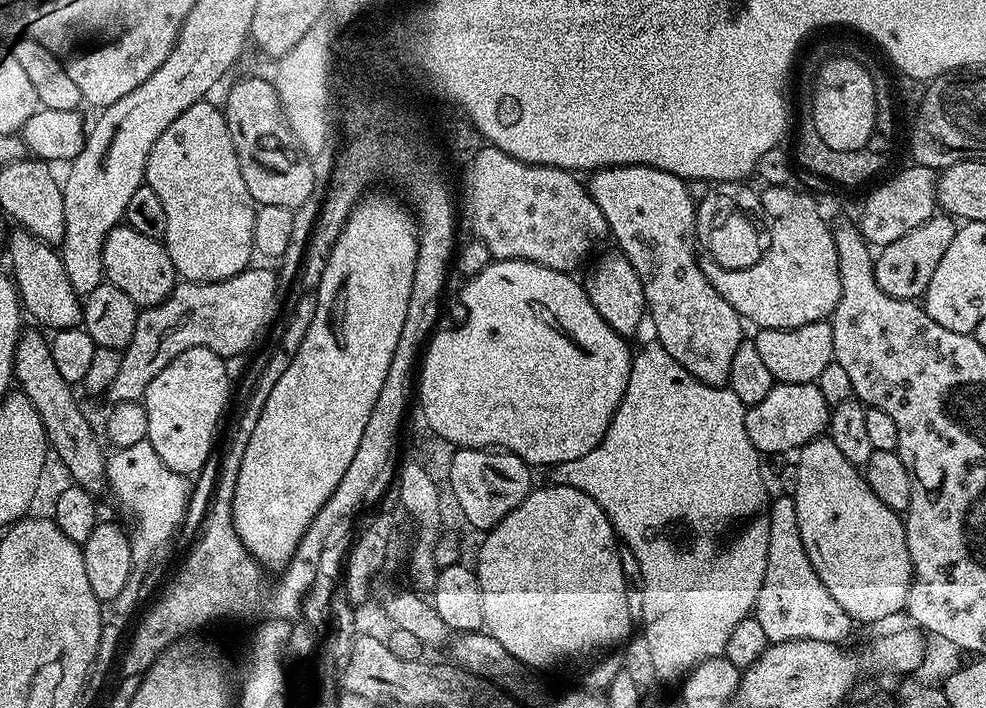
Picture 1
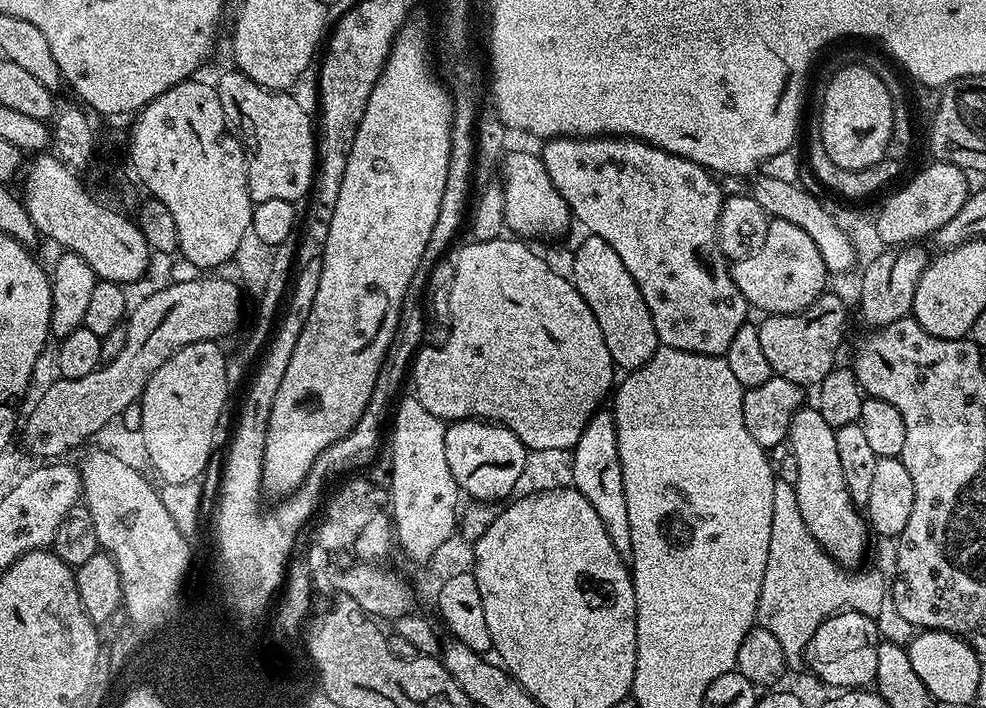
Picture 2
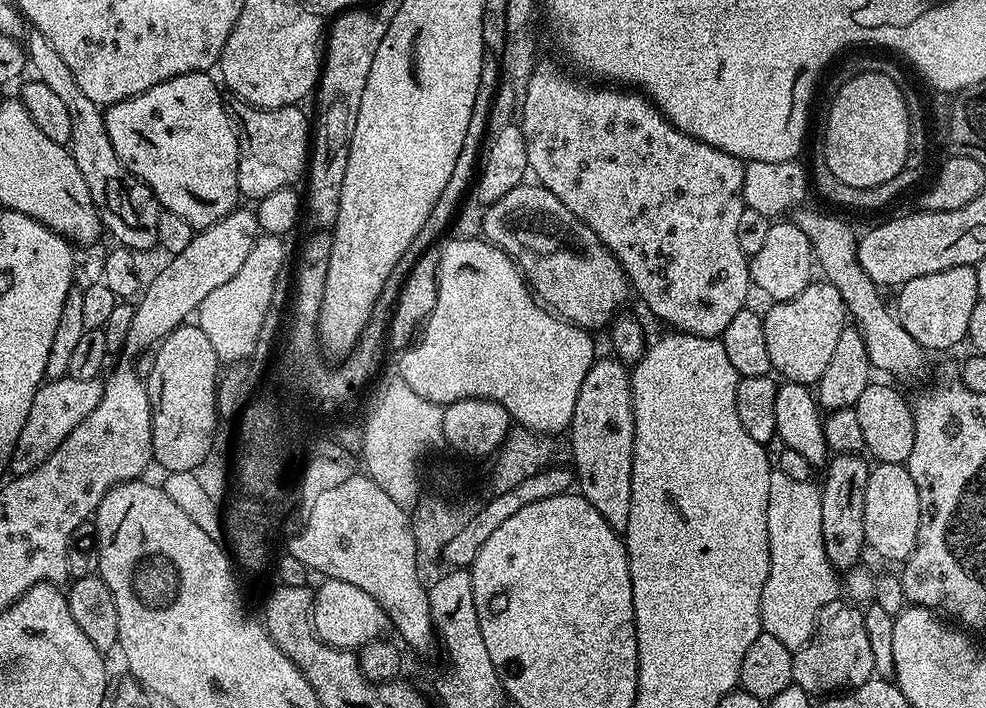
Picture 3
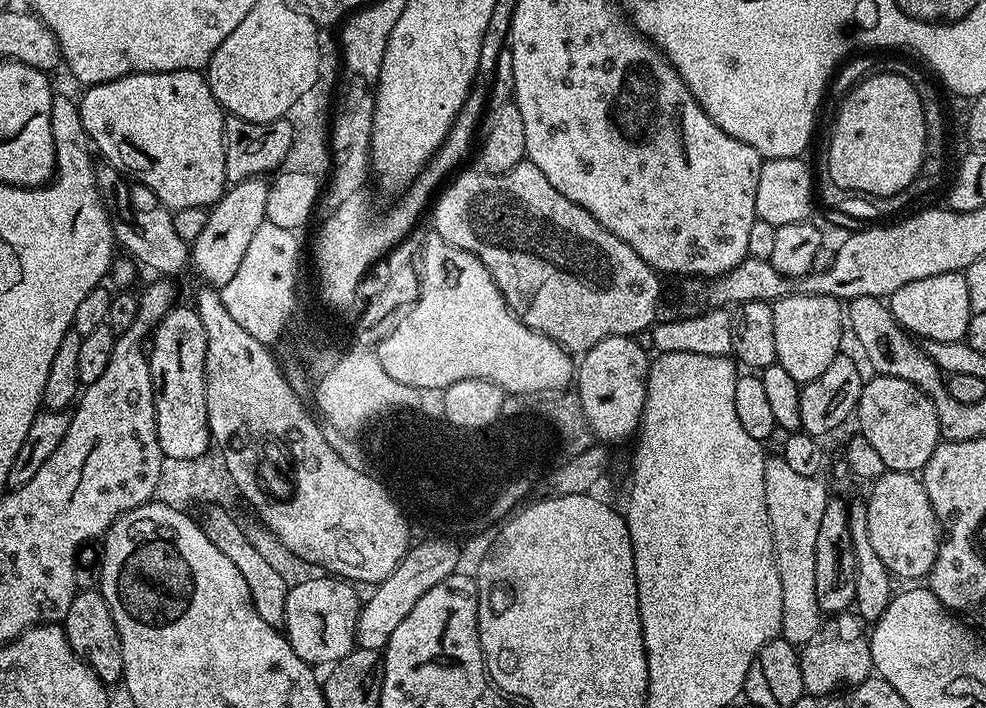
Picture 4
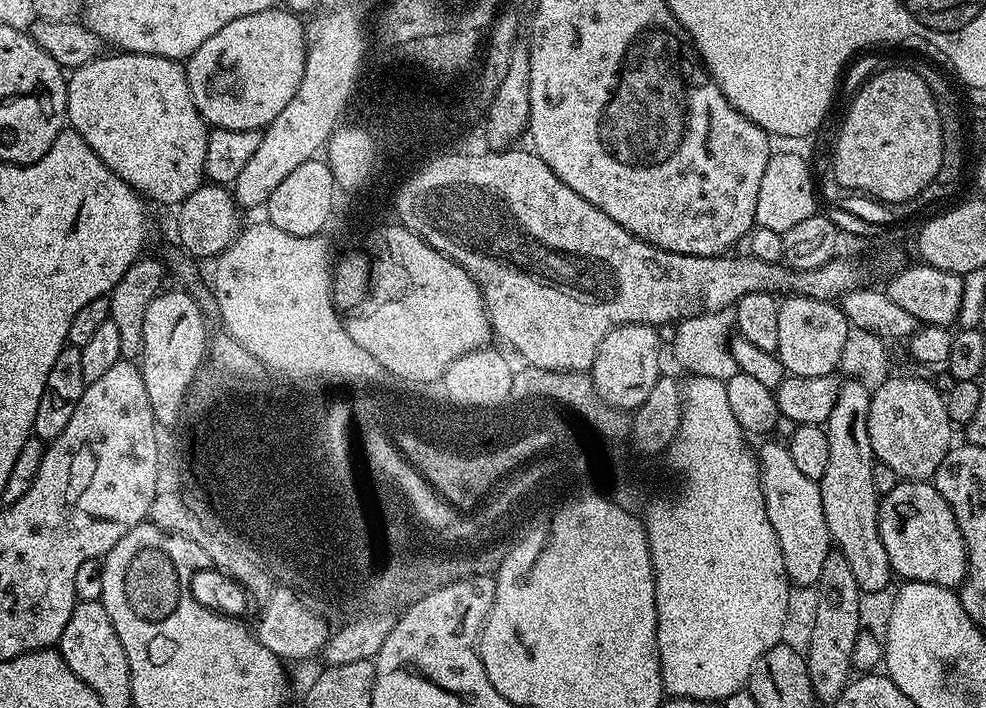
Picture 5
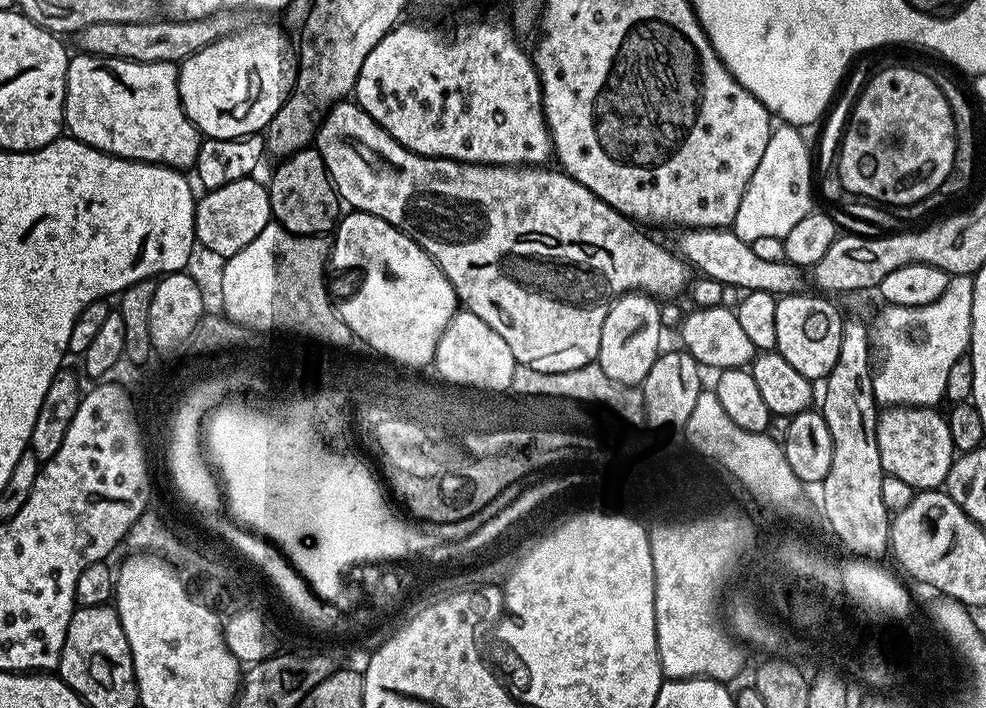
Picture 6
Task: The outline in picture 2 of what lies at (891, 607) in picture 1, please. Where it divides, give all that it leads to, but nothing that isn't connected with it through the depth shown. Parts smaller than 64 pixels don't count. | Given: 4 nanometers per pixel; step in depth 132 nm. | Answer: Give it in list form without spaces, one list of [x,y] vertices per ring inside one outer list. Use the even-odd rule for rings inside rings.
[[[801,406],[790,418],[787,447],[790,455],[798,462],[798,482],[794,486],[798,494],[798,511],[806,522],[810,534],[834,558],[838,564],[856,566],[868,548],[870,528],[861,509],[852,500],[842,478],[842,462],[838,462],[836,429],[822,419],[814,406]]]

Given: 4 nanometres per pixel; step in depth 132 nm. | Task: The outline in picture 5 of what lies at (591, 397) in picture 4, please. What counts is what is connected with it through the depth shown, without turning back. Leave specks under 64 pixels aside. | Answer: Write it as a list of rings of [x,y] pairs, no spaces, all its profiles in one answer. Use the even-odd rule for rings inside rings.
[[[623,324],[602,338],[592,360],[590,375],[598,394],[602,394],[606,402],[616,408],[636,410],[650,398],[650,390],[654,390],[662,375],[660,336],[656,332],[659,331],[651,324]]]

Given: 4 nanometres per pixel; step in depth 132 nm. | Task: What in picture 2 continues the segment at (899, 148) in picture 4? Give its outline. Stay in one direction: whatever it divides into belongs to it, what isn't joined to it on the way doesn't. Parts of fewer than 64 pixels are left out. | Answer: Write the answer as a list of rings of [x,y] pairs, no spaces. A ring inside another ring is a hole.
[[[860,64],[840,68],[828,80],[820,100],[820,132],[818,138],[830,158],[842,170],[866,170],[888,155],[894,122],[894,98],[886,90],[884,77]]]

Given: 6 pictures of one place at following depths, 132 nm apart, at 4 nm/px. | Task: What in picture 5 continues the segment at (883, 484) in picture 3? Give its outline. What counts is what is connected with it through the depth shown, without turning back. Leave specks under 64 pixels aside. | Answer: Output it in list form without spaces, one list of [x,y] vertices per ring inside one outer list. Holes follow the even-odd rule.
[[[909,480],[907,482],[898,482],[894,490],[883,493],[880,501],[880,513],[878,514],[878,534],[882,538],[882,546],[886,546],[886,558],[890,558],[890,566],[897,577],[902,576],[905,581],[918,581],[926,583],[936,583],[938,586],[959,589],[964,582],[964,577],[968,575],[968,548],[964,544],[964,539],[960,533],[958,522],[942,494],[938,494],[935,483],[925,482],[922,480]]]

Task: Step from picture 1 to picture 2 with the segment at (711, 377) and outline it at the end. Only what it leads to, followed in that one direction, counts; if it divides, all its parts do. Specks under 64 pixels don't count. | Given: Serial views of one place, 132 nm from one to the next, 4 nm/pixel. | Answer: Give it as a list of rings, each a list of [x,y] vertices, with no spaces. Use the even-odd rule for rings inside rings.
[[[607,134],[587,138],[562,136],[549,139],[545,144],[548,145],[542,150],[539,149],[538,155],[541,162],[546,166],[546,174],[550,174],[550,182],[554,182],[558,194],[562,194],[562,198],[568,204],[573,217],[577,221],[581,220],[588,227],[586,229],[589,233],[602,238],[604,242],[609,243],[618,252],[618,257],[622,258],[623,265],[629,270],[631,278],[634,278],[642,298],[645,299],[646,306],[649,307],[659,343],[666,348],[697,352],[703,356],[724,356],[727,354],[734,334],[738,334],[740,327],[749,319],[750,305],[746,302],[742,290],[738,290],[738,286],[734,286],[729,261],[720,250],[720,236],[718,235],[720,209],[724,207],[726,196],[725,193],[720,193],[720,188],[716,185],[717,177],[707,168],[698,166],[681,156],[670,154],[658,146],[647,144],[645,140],[636,140],[632,136],[610,136]]]

